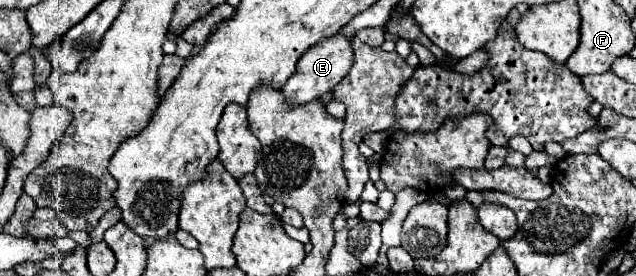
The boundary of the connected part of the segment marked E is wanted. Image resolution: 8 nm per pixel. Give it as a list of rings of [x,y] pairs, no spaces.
[[[333,35],[327,39],[321,39],[317,45],[313,45],[297,63],[297,71],[291,75],[291,79],[285,83],[283,93],[289,103],[299,105],[313,99],[319,99],[329,89],[337,87],[339,81],[349,73],[353,65],[353,47],[345,35]]]

